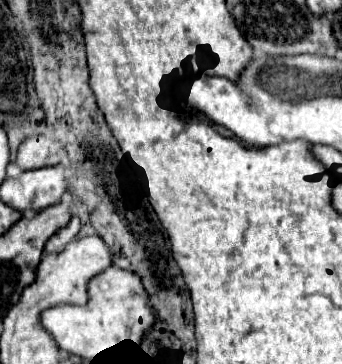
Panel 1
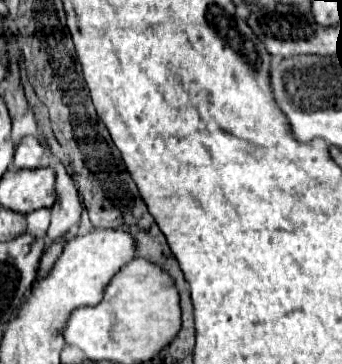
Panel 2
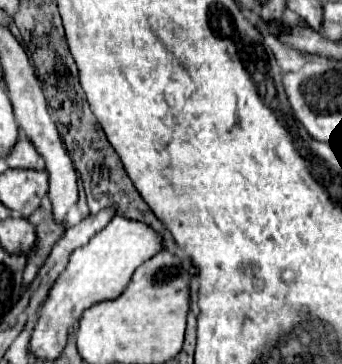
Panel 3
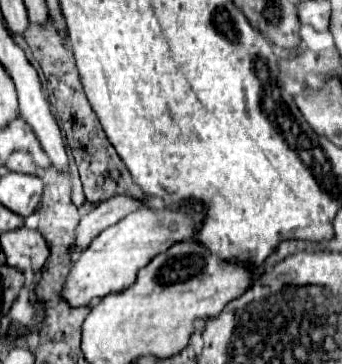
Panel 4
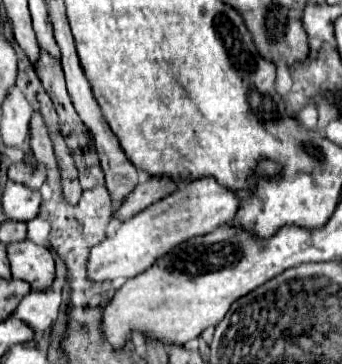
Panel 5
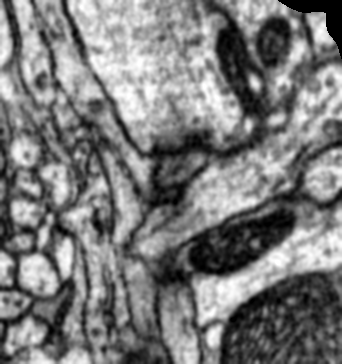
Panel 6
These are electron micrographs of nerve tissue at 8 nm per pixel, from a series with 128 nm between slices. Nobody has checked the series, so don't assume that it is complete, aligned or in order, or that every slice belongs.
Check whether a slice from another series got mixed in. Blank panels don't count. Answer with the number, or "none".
none

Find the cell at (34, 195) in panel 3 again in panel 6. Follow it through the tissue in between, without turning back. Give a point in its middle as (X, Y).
(25, 212)

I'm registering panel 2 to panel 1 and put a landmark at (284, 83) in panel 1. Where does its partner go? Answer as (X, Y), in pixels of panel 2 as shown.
(284, 83)

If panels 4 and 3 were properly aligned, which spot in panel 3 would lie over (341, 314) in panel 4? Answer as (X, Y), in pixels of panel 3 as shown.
(341, 314)

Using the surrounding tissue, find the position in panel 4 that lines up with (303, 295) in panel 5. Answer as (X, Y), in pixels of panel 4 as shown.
(303, 295)

